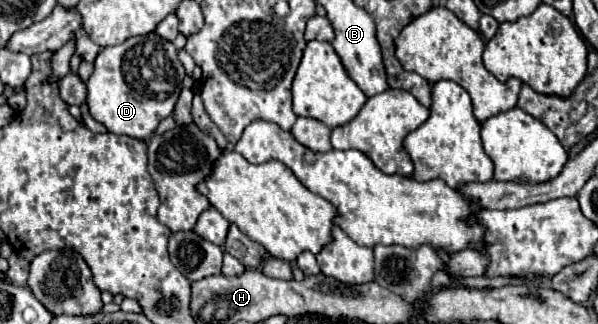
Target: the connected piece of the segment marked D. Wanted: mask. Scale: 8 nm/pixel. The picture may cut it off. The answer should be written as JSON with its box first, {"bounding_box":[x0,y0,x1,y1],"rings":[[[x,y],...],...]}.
{"bounding_box":[86,32,184,140],"rings":[[[154,32],[128,38],[118,46],[108,46],[98,54],[94,72],[86,82],[86,104],[90,116],[96,122],[104,124],[106,130],[112,134],[126,134],[130,138],[148,140],[156,132],[160,120],[172,114],[182,90],[182,76],[184,66],[176,56],[174,44],[162,40]]]}

